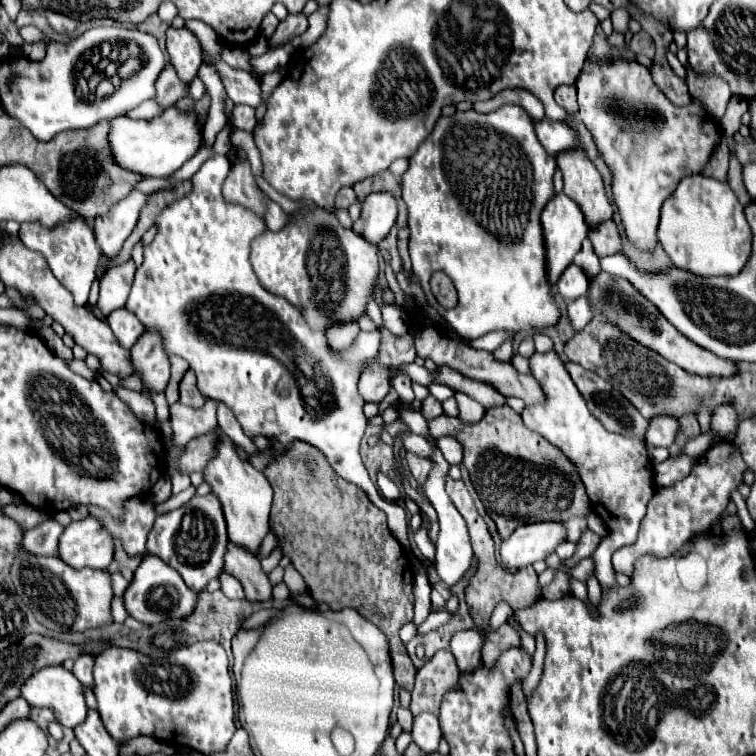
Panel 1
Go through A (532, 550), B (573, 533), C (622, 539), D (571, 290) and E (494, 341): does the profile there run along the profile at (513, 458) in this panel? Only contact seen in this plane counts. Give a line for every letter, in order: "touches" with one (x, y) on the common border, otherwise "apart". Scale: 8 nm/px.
A: touches (528, 523)
B: touches (578, 516)
C: touches (563, 455)
D: apart
E: apart

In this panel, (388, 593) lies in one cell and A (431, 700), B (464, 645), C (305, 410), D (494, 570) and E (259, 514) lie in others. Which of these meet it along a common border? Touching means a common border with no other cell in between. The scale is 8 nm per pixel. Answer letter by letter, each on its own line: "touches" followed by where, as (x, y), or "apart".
A: touches (414, 680)
B: apart
C: touches (347, 481)
D: apart
E: touches (272, 499)

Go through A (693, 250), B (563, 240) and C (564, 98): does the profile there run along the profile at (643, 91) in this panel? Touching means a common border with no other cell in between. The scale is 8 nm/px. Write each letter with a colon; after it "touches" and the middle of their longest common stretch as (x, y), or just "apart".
A: touches (668, 197)
B: apart
C: touches (576, 98)

